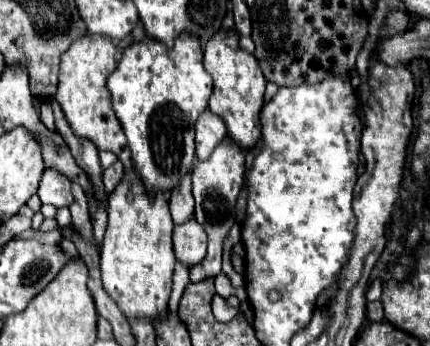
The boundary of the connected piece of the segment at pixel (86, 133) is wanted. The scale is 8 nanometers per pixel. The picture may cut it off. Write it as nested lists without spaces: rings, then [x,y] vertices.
[[[83,35],[83,39],[77,39],[63,55],[59,63],[59,89],[57,89],[57,103],[67,115],[67,121],[71,123],[73,131],[79,137],[91,139],[97,149],[115,153],[124,165],[125,170],[133,169],[131,151],[127,139],[123,135],[121,123],[111,107],[111,93],[107,91],[105,83],[111,71],[117,67],[115,61],[115,45],[111,39],[103,39],[103,35]]]

